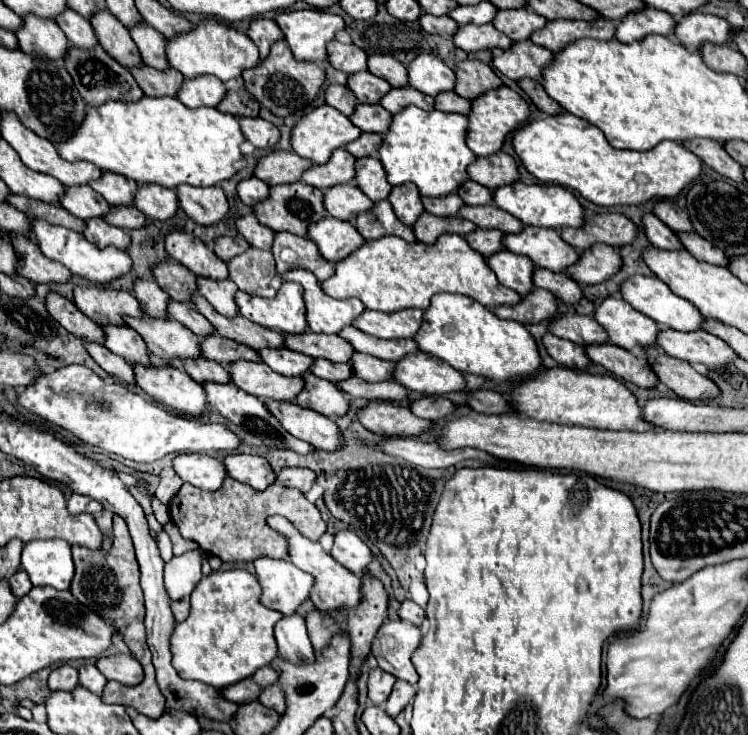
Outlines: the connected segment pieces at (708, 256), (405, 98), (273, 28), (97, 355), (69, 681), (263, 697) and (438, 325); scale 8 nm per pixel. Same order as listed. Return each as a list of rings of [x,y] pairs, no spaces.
[[[678,232],[676,234],[678,240],[682,242],[682,246],[696,258],[702,262],[710,262],[716,266],[728,266],[728,258],[726,254],[716,248],[714,244],[710,244],[708,240],[704,240],[702,236],[698,236],[696,232]]]
[[[392,88],[386,96],[382,96],[382,100],[378,102],[382,108],[386,108],[390,114],[400,112],[402,108],[406,108],[408,104],[414,104],[422,110],[434,110],[434,98],[426,96],[422,92],[418,92],[416,88]]]
[[[270,18],[250,20],[248,36],[250,36],[252,42],[258,46],[258,50],[260,50],[260,60],[266,60],[272,42],[284,38],[284,34],[282,34],[282,30],[278,28],[278,24],[276,24],[274,20],[270,20]]]
[[[84,342],[86,344],[86,350],[88,354],[92,356],[92,360],[102,368],[106,370],[108,374],[128,382],[128,384],[134,384],[134,372],[132,372],[132,366],[122,358],[122,356],[114,356],[108,348],[102,348],[102,344],[98,342]]]
[[[68,664],[54,668],[48,676],[48,686],[50,690],[64,690],[64,692],[74,690],[78,686],[78,670]]]
[[[276,684],[266,686],[266,688],[258,694],[258,702],[260,702],[260,704],[264,704],[266,708],[276,710],[278,714],[282,714],[282,712],[284,712],[284,708],[286,708],[284,694],[282,694],[282,690],[280,690]]]
[[[458,294],[432,296],[414,342],[422,352],[448,362],[460,372],[486,376],[496,382],[528,378],[542,366],[538,346],[522,324],[502,320],[482,304]]]

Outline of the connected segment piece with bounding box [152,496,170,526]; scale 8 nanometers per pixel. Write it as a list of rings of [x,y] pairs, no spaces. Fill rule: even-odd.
[[[154,496],[152,498],[152,510],[154,510],[154,516],[156,516],[156,520],[164,526],[168,520],[170,520],[170,516],[168,516],[168,508]]]

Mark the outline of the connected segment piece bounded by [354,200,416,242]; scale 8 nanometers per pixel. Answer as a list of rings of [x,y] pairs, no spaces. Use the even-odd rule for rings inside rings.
[[[388,200],[376,202],[368,212],[362,212],[356,216],[356,230],[362,234],[366,240],[374,240],[380,236],[398,236],[406,242],[414,242],[414,232],[410,226],[402,224],[396,214],[392,212],[392,206]]]

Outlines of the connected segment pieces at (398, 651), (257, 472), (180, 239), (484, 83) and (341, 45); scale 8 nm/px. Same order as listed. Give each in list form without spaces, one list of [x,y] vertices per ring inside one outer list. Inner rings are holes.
[[[386,620],[372,640],[372,656],[384,672],[416,686],[418,674],[410,656],[420,646],[420,638],[418,626],[406,624],[404,620]]]
[[[230,454],[224,458],[228,476],[250,484],[254,490],[262,492],[270,484],[276,482],[276,472],[262,456],[250,456],[250,454]]]
[[[174,230],[164,236],[164,246],[170,258],[178,260],[182,266],[192,270],[194,274],[206,276],[212,280],[228,278],[226,264],[212,250],[208,250],[206,244],[196,236],[184,230]]]
[[[462,60],[462,64],[456,64],[454,74],[454,92],[468,100],[474,100],[484,92],[502,86],[502,80],[494,74],[494,70],[480,60]]]
[[[345,29],[336,33],[334,40],[326,48],[328,48],[326,50],[328,52],[328,62],[336,70],[342,70],[346,74],[368,70],[366,52],[362,52],[358,46],[354,46],[350,35]]]

